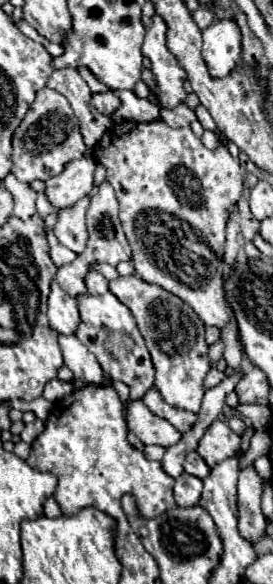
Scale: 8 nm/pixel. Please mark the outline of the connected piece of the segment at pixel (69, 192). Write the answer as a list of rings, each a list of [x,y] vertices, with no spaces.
[[[88,157],[70,161],[64,171],[46,181],[46,197],[56,209],[66,209],[90,195],[94,187],[96,163]]]

